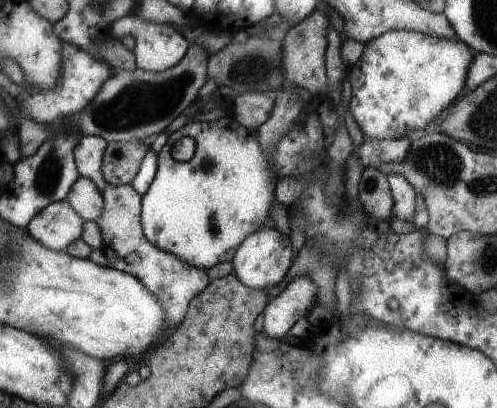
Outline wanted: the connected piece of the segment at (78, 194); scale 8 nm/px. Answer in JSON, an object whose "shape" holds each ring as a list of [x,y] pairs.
{"shape":[[[80,177],[75,182],[64,200],[69,202],[73,210],[85,221],[96,221],[104,209],[104,196],[97,190],[95,182],[85,177]]]}

